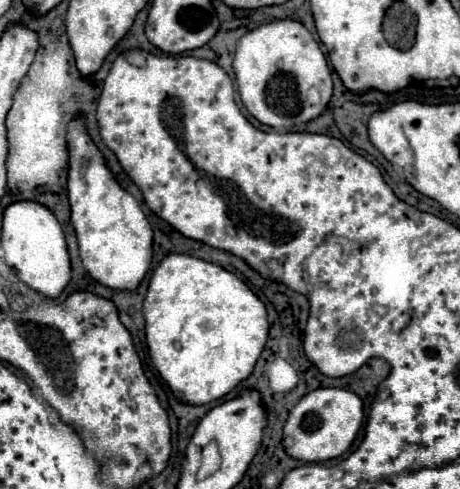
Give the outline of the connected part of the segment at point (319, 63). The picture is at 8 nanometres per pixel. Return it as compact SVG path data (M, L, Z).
M276 20L244 34L234 56L240 100L262 124L296 130L318 118L332 98L328 62L314 36L296 20Z

